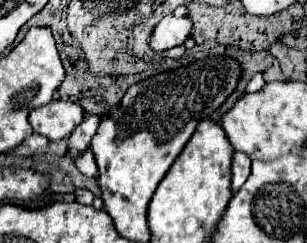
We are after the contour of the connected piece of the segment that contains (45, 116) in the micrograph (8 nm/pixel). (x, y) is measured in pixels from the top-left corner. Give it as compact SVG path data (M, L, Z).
M52 100L40 108L34 108L28 116L34 132L46 136L48 140L68 138L70 132L82 122L82 118L82 106L66 100Z

